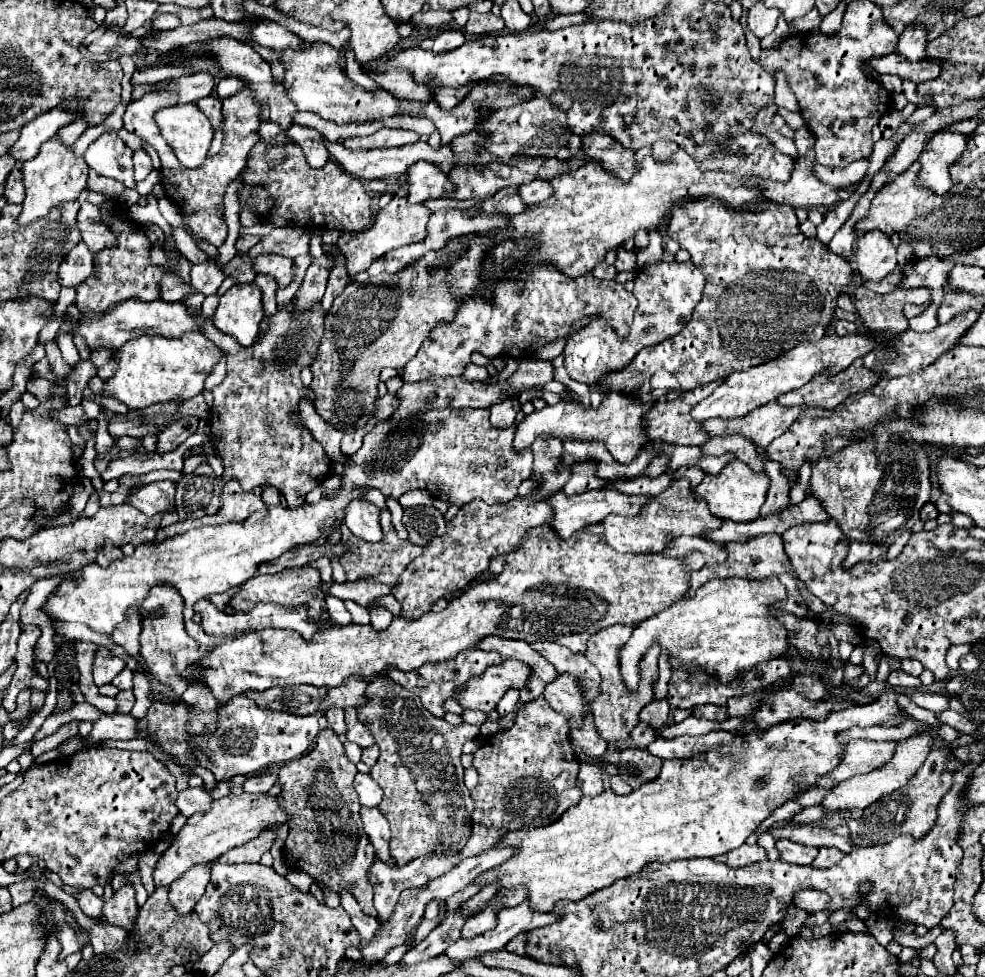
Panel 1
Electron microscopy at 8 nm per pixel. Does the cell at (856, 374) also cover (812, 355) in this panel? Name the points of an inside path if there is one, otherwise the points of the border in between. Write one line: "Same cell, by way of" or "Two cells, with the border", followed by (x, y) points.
Two cells, with the border (776, 401), (779, 395), (802, 387), (822, 370), (836, 373), (850, 367), (855, 359), (862, 358)

